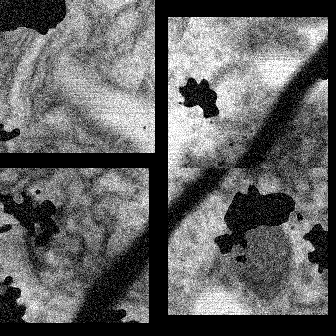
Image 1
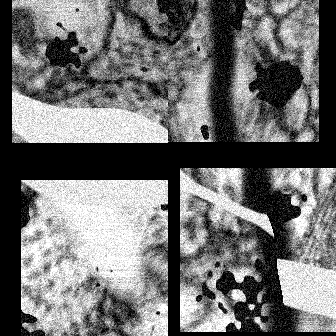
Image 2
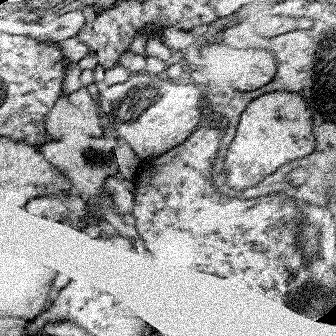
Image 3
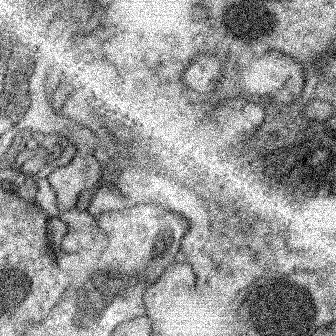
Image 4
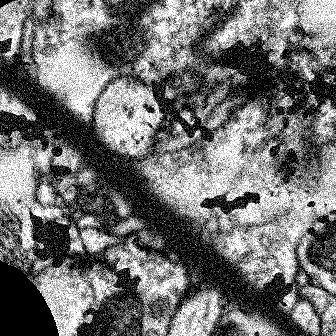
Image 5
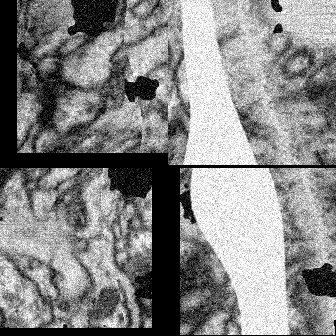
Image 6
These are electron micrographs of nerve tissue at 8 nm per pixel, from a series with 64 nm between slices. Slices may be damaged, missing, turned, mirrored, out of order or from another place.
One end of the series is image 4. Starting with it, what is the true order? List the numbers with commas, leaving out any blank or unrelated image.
4, 1, 5, 6, 3, 2

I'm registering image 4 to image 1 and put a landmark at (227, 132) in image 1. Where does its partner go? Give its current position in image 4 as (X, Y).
(197, 112)

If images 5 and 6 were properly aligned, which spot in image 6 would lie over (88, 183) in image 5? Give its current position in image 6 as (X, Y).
(22, 176)

